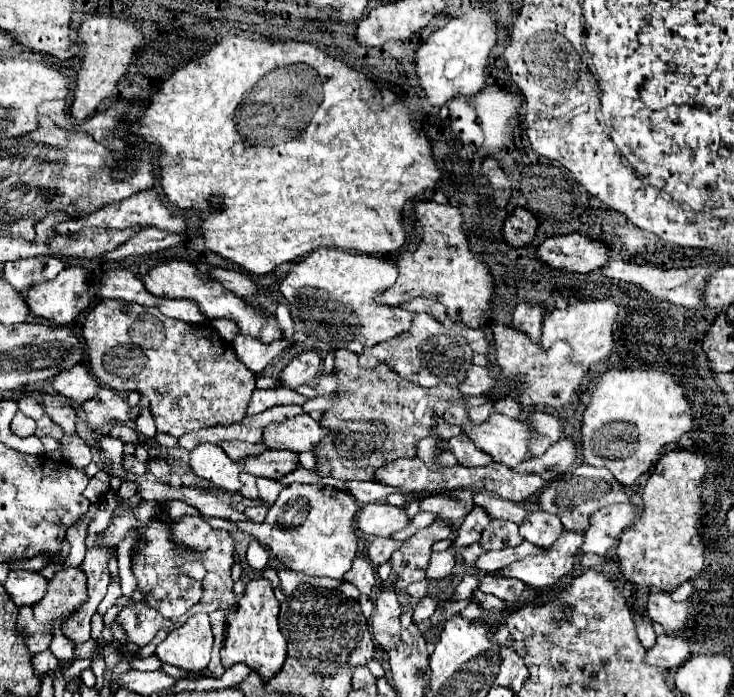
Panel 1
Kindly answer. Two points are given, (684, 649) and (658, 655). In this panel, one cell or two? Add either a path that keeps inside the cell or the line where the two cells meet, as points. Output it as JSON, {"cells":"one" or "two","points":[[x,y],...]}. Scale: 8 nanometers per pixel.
{"cells":"one","points":[[671,653]]}

